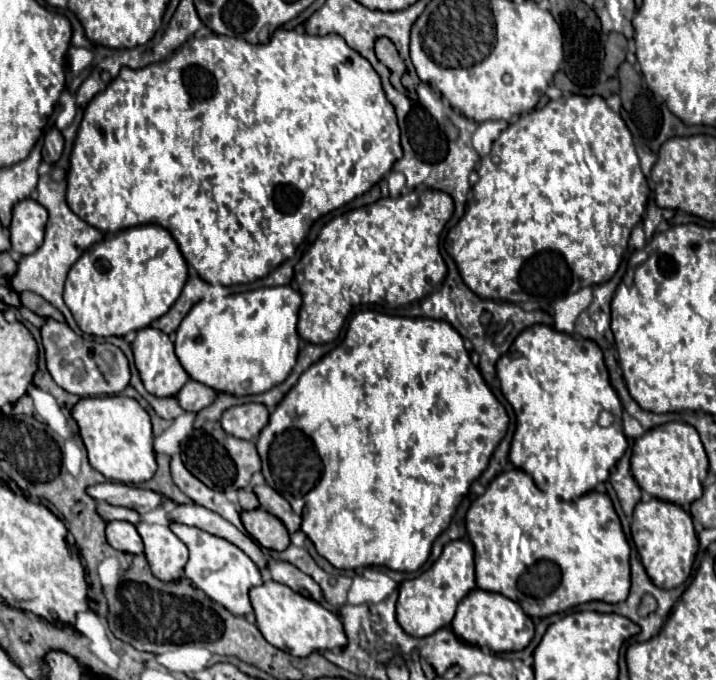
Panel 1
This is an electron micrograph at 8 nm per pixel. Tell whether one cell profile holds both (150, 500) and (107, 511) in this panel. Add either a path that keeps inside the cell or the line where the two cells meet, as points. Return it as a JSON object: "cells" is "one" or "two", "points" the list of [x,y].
{"cells":"two","points":[[96,501],[107,502],[107,504],[131,508],[131,510],[135,510],[135,512],[138,512],[140,515]]}

